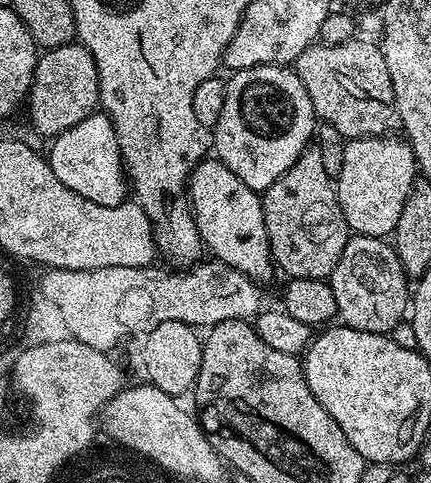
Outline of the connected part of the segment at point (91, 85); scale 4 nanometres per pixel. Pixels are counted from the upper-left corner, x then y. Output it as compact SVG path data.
M81 43L47 49L39 56L28 94L29 105L35 131L47 139L59 137L68 127L76 127L80 119L99 108L96 63Z

